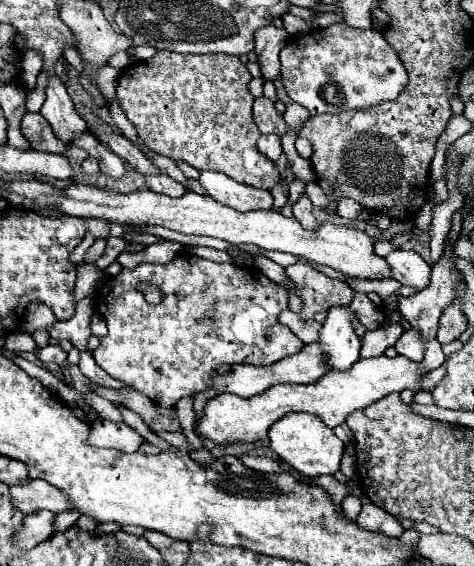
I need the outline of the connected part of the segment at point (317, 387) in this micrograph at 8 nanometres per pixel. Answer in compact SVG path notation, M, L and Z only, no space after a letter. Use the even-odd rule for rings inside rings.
M404 355L396 357L372 357L372 359L360 359L352 369L344 373L326 373L322 379L310 385L294 385L294 383L280 383L272 389L266 389L264 393L242 399L236 395L222 393L220 397L214 397L206 401L202 417L194 423L194 433L198 437L206 437L214 441L216 445L232 445L232 443L254 443L268 437L268 429L282 419L288 413L304 411L320 417L328 427L336 427L344 423L344 419L356 411L364 409L382 397L390 393L400 393L404 389L410 391L422 391L422 379L426 375L426 369L420 363L408 361Z

